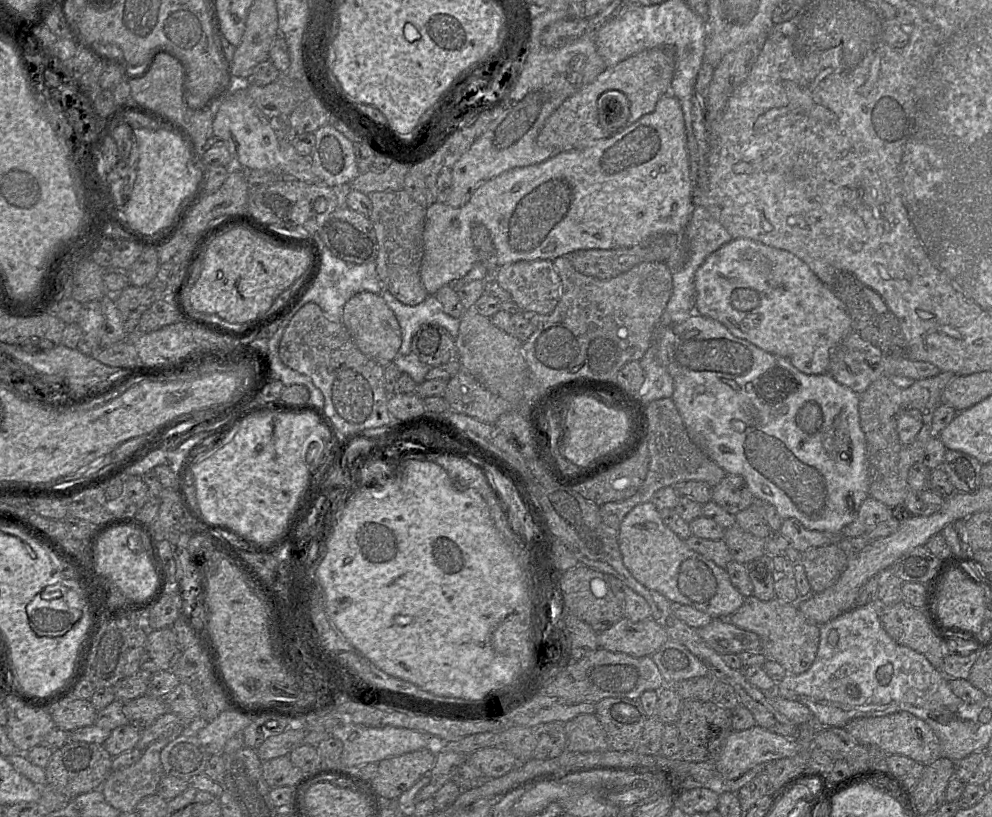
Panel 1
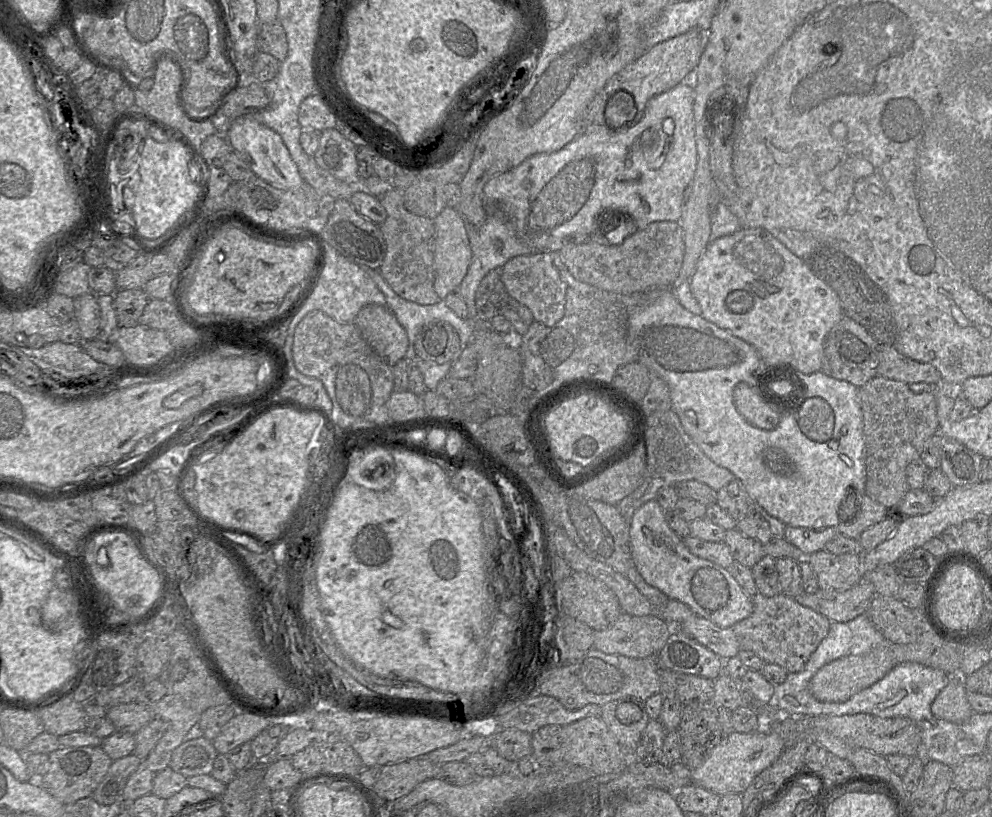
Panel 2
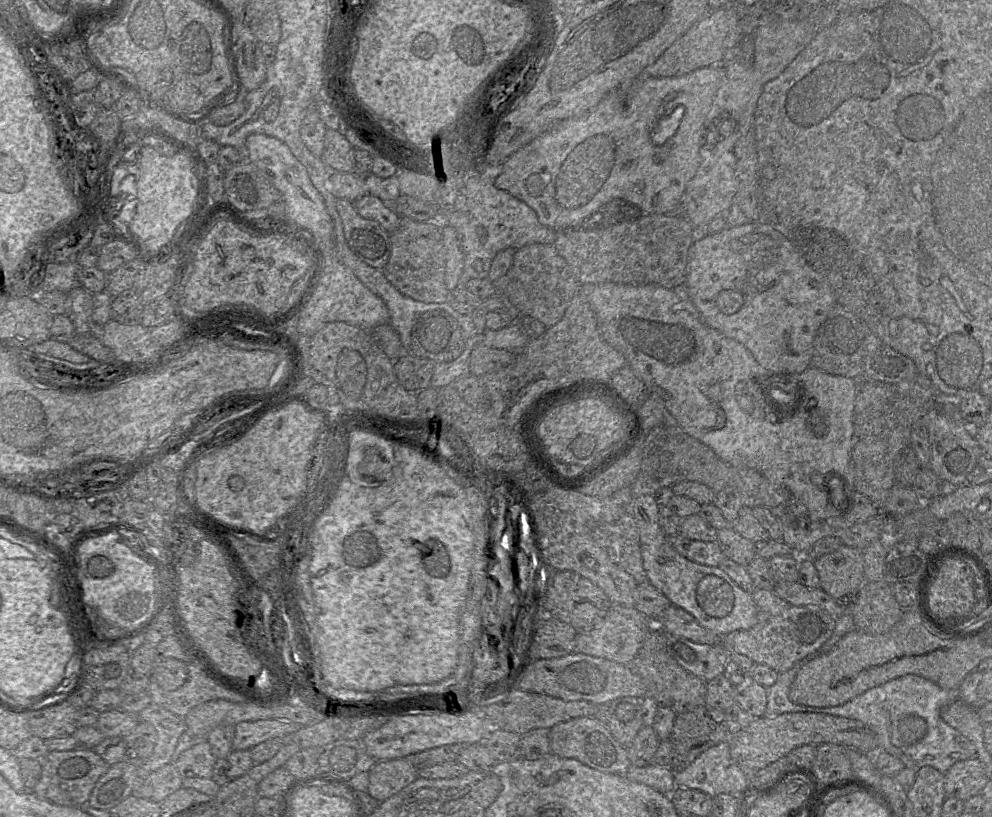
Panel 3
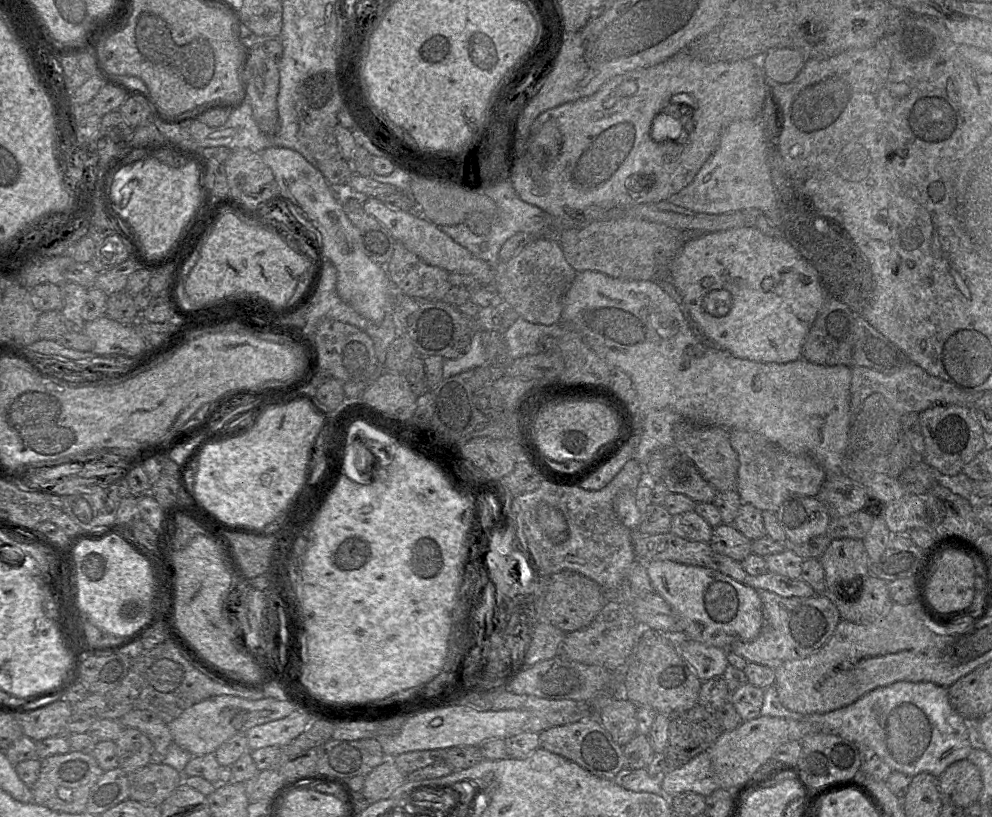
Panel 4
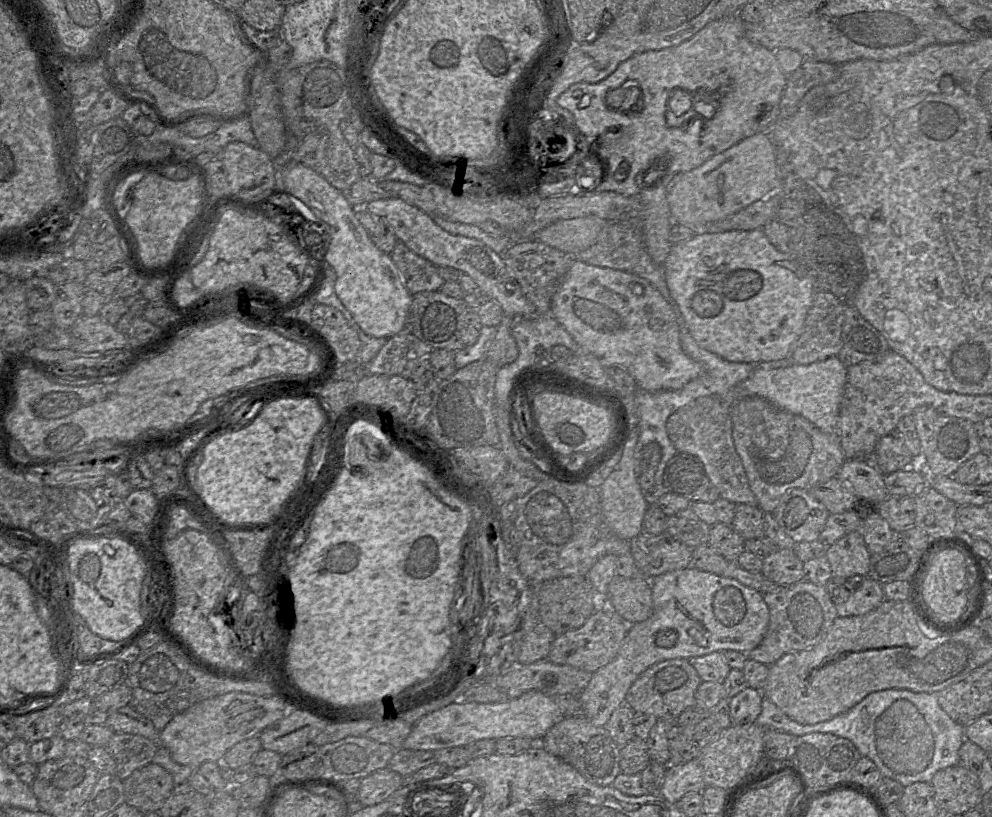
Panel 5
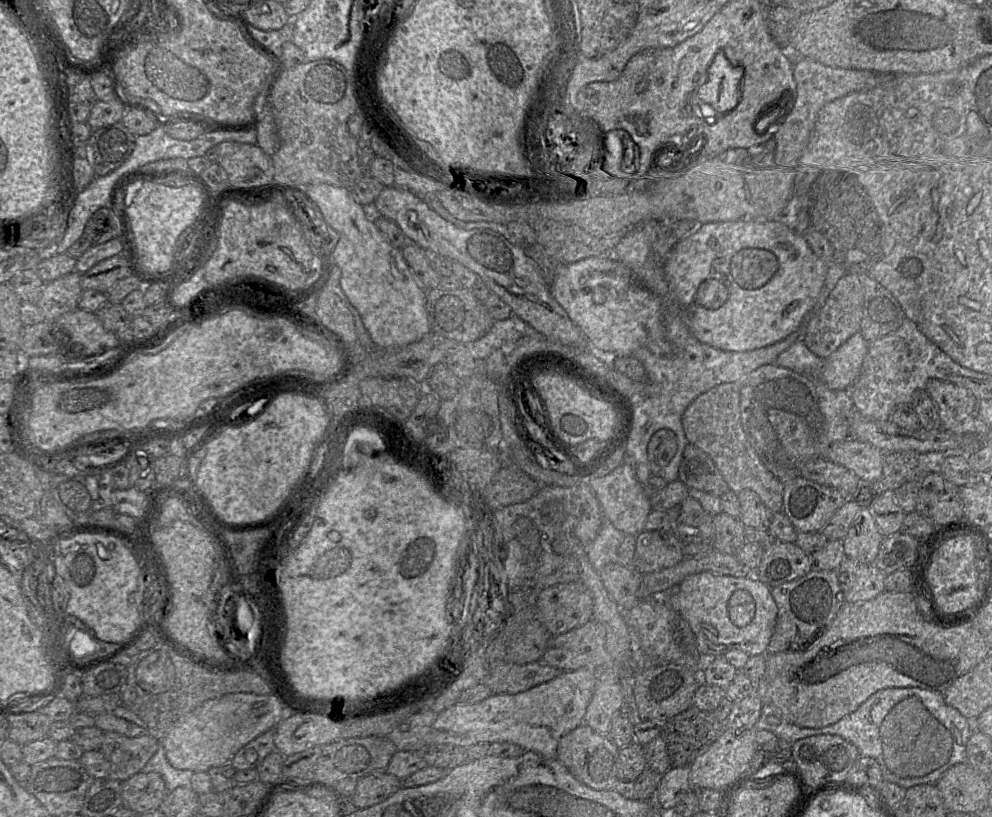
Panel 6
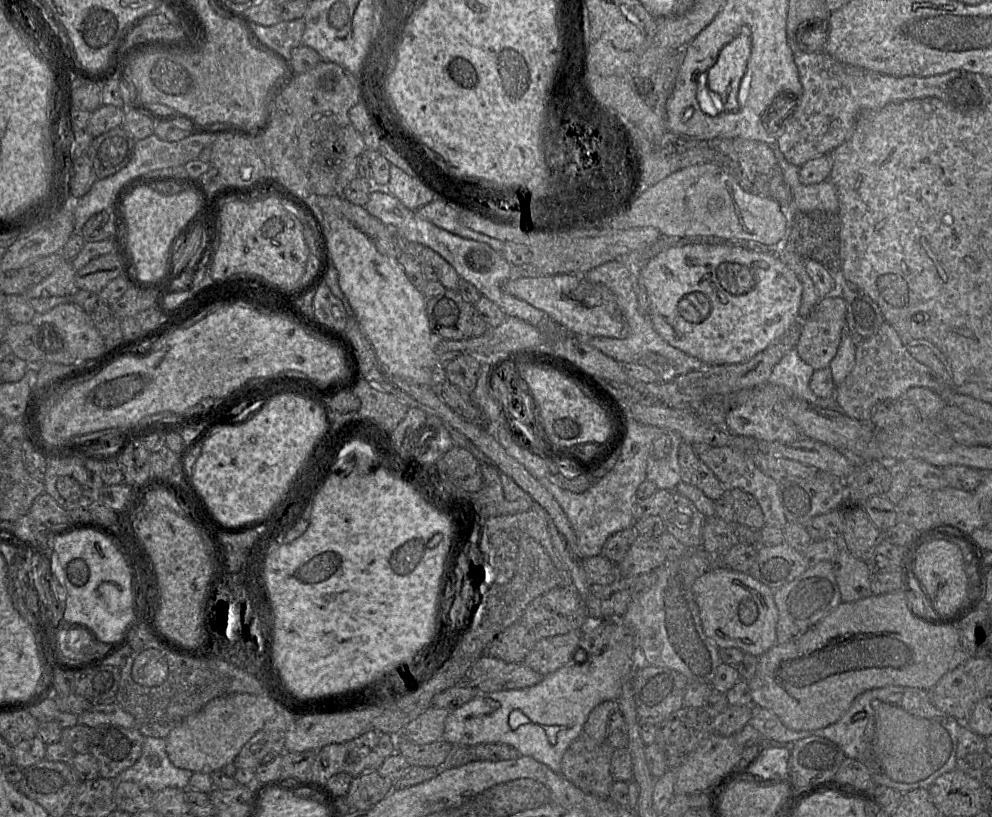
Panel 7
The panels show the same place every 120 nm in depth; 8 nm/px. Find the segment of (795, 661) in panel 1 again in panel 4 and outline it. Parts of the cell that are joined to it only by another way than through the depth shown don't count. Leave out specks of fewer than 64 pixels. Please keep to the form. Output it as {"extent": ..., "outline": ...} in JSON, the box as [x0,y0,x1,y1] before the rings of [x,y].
{"extent":[728,591,841,669],"outline":[[[769,591],[758,592],[763,612],[759,635],[752,641],[734,642],[728,649],[750,663],[776,669],[786,661],[803,659],[822,648],[841,621],[839,610],[828,594],[786,598]]]}

